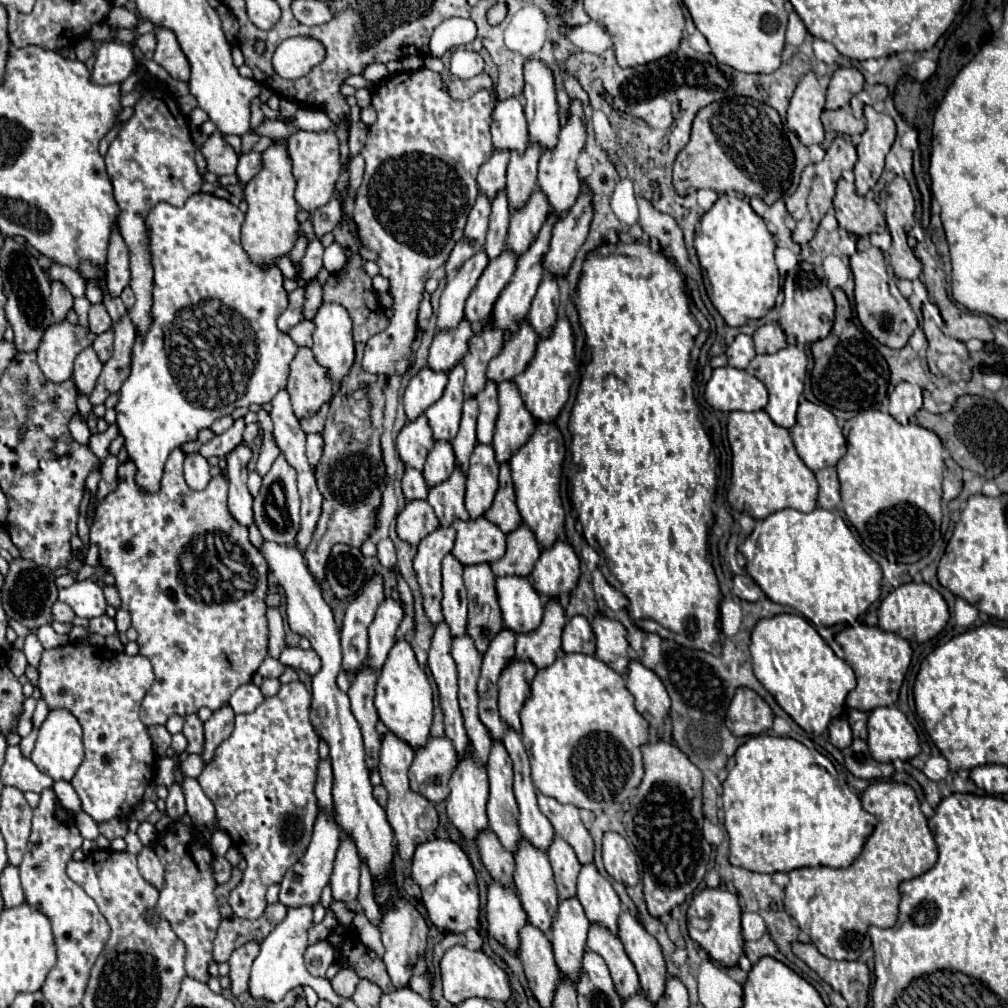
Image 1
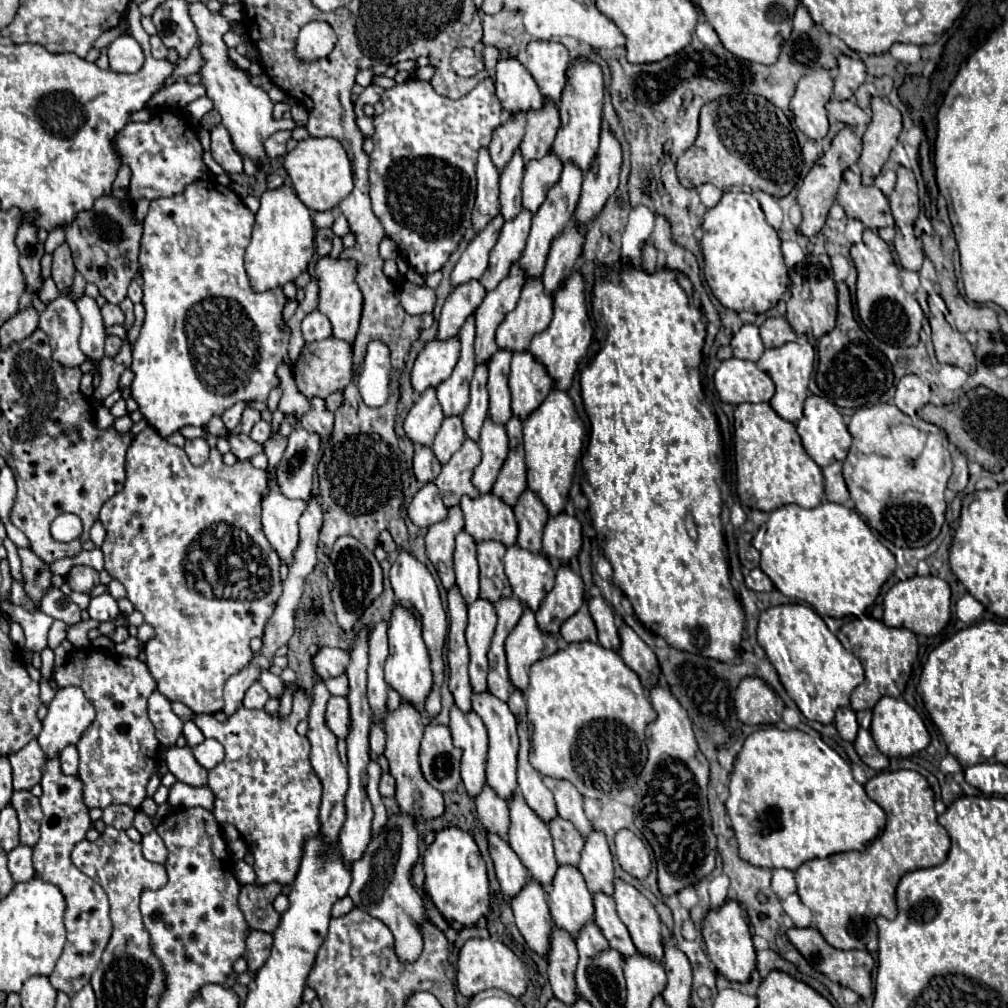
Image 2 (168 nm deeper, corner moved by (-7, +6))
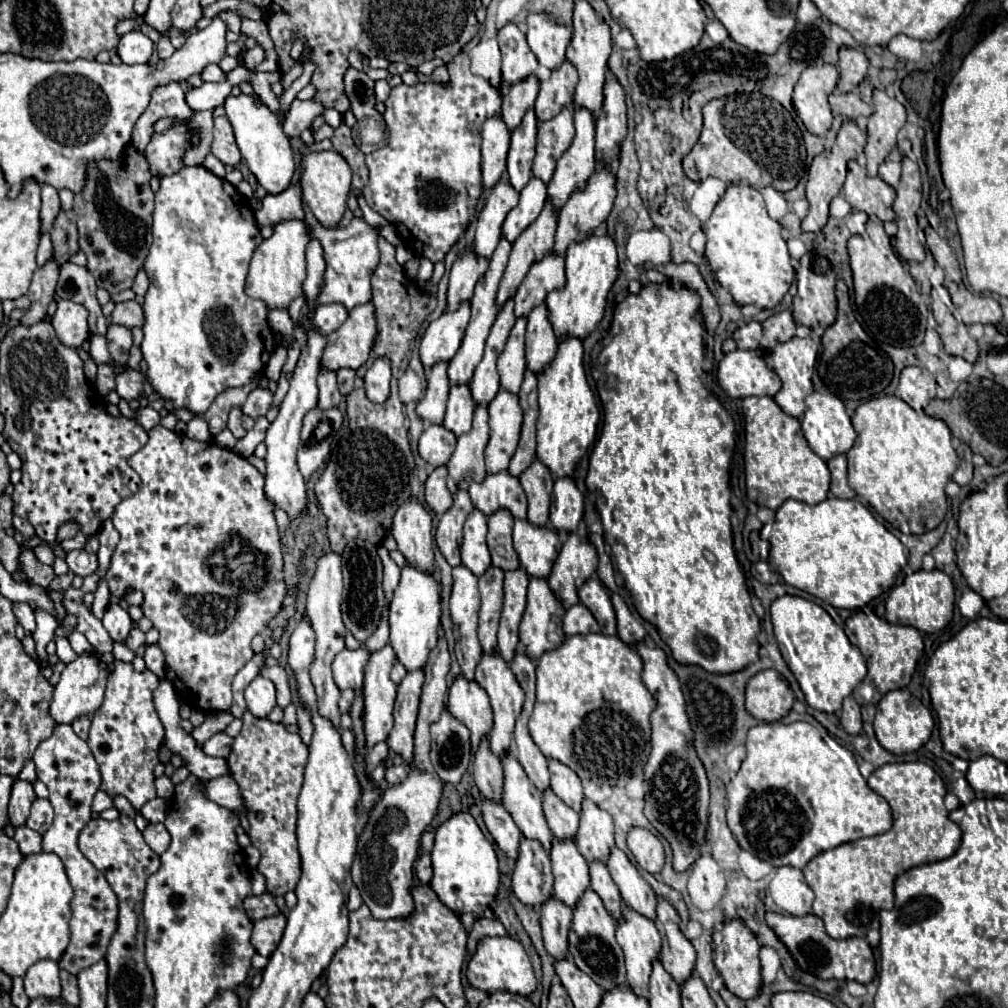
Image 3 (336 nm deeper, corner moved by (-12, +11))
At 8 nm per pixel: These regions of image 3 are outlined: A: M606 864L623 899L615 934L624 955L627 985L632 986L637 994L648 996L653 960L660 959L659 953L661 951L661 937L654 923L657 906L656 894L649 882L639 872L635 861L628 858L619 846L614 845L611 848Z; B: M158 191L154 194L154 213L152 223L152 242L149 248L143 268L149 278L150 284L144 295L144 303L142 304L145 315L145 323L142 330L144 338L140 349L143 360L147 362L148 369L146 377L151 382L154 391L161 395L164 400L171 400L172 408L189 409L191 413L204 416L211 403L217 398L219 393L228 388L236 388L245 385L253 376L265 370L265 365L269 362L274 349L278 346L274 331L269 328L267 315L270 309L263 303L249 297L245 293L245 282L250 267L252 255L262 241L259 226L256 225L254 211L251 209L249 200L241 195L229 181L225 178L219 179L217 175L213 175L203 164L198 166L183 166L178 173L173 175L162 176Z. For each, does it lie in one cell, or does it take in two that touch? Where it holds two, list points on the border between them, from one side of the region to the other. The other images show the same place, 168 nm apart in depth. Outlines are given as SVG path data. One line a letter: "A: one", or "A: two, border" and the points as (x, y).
A: two, border (623, 903), (630, 905), (653, 920)
B: one

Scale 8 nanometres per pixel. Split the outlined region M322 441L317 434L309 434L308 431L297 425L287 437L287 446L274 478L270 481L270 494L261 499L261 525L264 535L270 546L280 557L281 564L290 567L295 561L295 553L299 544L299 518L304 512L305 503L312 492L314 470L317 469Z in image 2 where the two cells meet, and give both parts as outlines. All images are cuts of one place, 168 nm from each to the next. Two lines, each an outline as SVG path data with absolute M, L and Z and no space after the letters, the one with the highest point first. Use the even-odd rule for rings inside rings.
M301 425L293 428L292 433L287 437L287 446L274 473L277 489L285 498L305 502L310 498L313 485L312 476L314 470L317 469L321 450L322 441L317 434L309 434Z
M276 479L270 481L270 494L261 499L261 525L270 546L281 564L290 567L299 544L299 518L305 501L293 501L277 489Z

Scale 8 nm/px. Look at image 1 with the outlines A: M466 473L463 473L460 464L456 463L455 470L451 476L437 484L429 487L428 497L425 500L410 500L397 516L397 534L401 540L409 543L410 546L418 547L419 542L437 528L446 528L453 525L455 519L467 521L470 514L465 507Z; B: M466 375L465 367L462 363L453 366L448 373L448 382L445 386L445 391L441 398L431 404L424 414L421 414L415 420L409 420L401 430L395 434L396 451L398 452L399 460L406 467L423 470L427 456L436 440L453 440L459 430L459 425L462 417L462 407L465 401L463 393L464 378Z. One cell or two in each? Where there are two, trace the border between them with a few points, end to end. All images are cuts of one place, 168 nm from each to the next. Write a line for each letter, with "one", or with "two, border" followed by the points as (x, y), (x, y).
A: two, border (426, 498), (433, 512), (440, 526)
B: two, border (424, 413), (429, 427), (435, 440)

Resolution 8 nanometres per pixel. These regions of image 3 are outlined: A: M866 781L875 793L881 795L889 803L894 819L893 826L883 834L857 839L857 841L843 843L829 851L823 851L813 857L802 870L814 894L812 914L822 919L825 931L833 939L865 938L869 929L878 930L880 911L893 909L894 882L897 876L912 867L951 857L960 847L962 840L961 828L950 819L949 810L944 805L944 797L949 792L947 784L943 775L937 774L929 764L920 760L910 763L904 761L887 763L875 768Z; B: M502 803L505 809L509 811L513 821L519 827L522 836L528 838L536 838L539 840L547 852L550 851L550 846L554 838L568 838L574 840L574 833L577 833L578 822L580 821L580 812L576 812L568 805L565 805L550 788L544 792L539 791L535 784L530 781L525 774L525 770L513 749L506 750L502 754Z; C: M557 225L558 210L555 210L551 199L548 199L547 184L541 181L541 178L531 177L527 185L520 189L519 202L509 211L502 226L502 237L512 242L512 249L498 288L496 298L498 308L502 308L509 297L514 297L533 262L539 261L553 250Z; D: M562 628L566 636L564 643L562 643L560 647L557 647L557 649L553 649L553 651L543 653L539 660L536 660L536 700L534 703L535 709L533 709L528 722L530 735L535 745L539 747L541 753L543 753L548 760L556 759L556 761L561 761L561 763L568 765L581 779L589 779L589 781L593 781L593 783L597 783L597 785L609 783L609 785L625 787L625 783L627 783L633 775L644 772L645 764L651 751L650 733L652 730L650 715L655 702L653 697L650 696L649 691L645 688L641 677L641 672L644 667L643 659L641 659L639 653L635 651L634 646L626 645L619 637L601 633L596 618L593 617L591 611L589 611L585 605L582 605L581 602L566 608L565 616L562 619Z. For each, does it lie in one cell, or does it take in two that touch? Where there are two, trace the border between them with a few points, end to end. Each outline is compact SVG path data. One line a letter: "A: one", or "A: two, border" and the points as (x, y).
A: one
B: two, border (542, 792), (541, 811), (546, 825), (554, 837)
C: two, border (547, 198), (539, 214), (511, 241)
D: two, border (599, 632), (586, 632), (566, 636)

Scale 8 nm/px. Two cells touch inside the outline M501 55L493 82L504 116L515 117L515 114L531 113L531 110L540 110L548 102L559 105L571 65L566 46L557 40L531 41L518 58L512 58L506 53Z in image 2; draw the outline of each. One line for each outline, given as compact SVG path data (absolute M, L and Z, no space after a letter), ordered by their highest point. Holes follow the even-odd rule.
M557 40L553 41L531 41L525 47L519 61L523 64L525 70L534 78L538 89L543 98L543 104L552 102L559 105L562 93L568 82L568 70L571 65L571 59L566 46L563 46Z
M506 53L501 55L493 82L504 116L515 117L515 114L540 110L543 98L534 78L518 58Z

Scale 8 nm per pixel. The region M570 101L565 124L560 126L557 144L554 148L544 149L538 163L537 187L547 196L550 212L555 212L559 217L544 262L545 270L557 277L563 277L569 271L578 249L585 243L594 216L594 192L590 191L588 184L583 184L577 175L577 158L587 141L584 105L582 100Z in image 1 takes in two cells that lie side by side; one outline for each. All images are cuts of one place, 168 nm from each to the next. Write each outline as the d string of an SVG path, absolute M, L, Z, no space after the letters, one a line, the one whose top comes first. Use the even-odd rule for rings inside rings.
M582 100L570 101L565 124L560 126L557 144L554 148L544 149L538 163L537 187L547 196L550 212L555 212L559 218L575 204L582 190L582 181L577 175L577 158L587 141L587 128L585 128L587 121Z
M582 183L575 204L560 216L554 226L550 248L545 256L545 270L563 277L569 271L578 249L585 243L594 216L594 192Z

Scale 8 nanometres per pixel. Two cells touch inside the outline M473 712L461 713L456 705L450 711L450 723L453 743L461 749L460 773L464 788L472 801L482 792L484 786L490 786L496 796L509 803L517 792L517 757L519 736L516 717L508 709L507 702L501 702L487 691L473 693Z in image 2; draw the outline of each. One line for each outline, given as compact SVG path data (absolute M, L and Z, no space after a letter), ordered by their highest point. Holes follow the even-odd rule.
M487 691L483 694L473 693L473 712L480 716L489 736L488 761L486 768L487 785L496 796L509 803L517 792L517 757L519 752L519 736L517 734L516 717L508 709L507 702L501 702Z
M456 705L450 711L453 743L461 749L460 773L464 788L472 801L487 786L489 736L476 712L461 713Z

